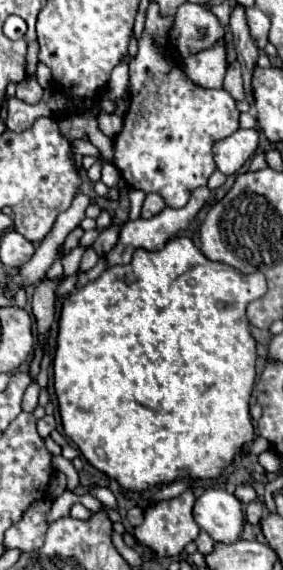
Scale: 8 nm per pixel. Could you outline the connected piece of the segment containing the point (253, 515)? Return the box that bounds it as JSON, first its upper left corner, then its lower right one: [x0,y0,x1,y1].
[245,501,263,525]

